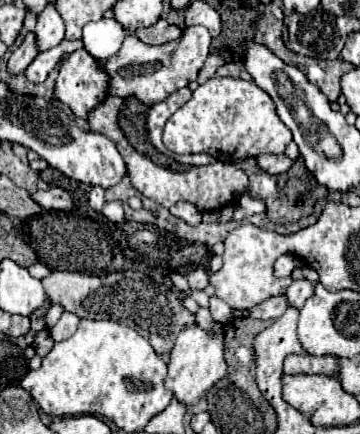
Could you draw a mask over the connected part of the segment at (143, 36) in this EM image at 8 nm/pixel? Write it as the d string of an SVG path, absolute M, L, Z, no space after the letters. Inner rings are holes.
M166 20L156 22L156 26L150 26L150 28L134 32L134 36L138 36L144 44L152 44L152 46L160 46L160 44L172 42L172 40L178 39L181 34L182 30L179 27L168 24Z

